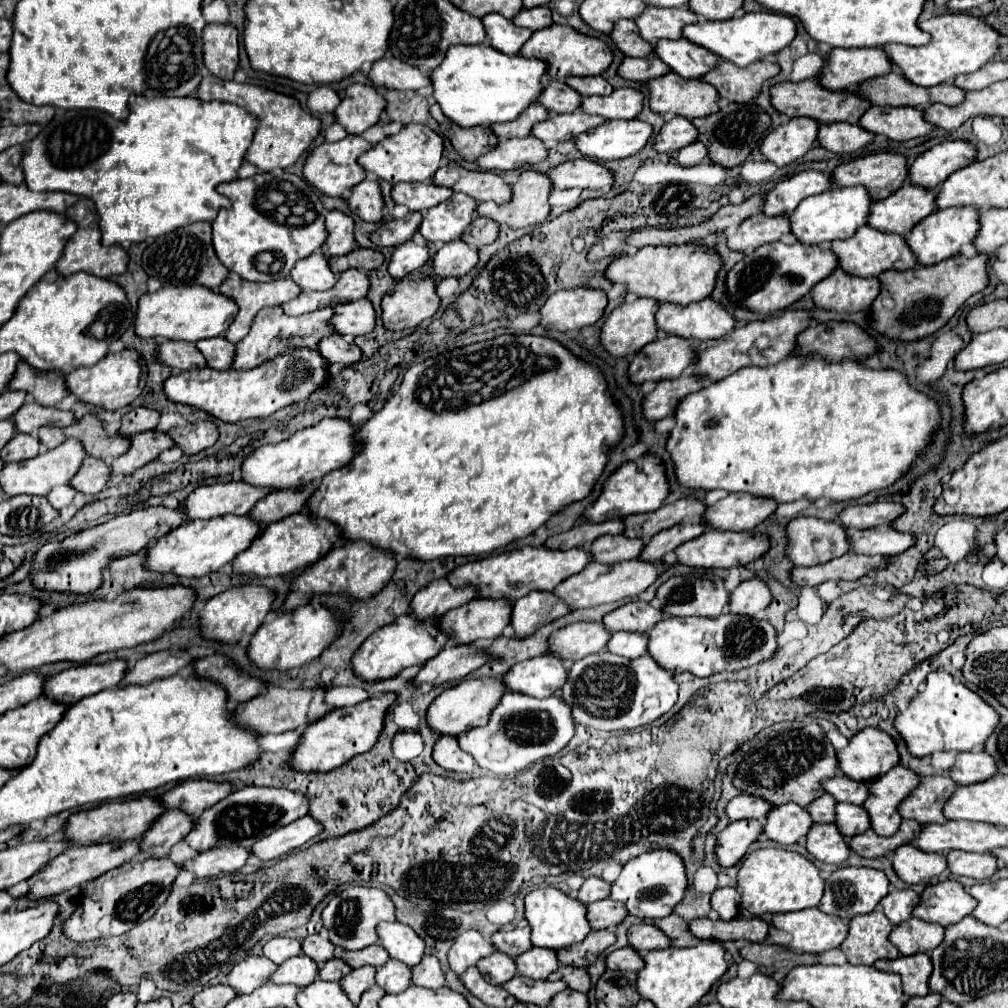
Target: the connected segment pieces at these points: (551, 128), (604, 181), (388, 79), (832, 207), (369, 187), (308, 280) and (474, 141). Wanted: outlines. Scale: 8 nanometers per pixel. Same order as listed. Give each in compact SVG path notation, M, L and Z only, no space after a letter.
M572 112L572 114L552 114L548 120L536 124L532 128L532 136L536 134L542 142L560 142L560 140L574 140L576 136L602 126L606 120L602 116L590 116L586 112Z
M592 158L564 162L550 172L554 188L608 188L614 184L614 172Z
M382 58L374 62L368 76L376 86L394 88L394 90L418 90L432 84L428 74L420 72L416 66L410 66L400 58L398 60Z
M832 186L822 194L806 198L804 202L798 204L794 212L788 214L790 232L796 236L800 244L806 244L806 246L828 244L832 240L846 240L856 232L856 228L866 224L868 212L870 212L870 196L862 186L852 186L852 188Z
M364 180L352 188L348 196L348 204L356 216L366 222L380 222L384 210L384 196L380 188L380 180Z
M314 252L312 256L300 260L292 270L292 278L296 284L300 284L302 290L328 290L338 280L322 252Z
M434 104L430 106L430 114L440 122L440 130L450 138L456 152L468 162L476 162L476 158L498 146L498 138L488 126L460 128L452 120L448 120L448 116L444 116L444 112Z

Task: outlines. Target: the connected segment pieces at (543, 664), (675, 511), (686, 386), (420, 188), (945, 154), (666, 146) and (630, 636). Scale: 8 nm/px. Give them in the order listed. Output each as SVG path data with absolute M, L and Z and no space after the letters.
M544 654L514 664L502 676L502 684L510 692L546 698L554 694L560 688L560 684L564 684L564 676L566 668L562 660L552 654Z
M680 498L670 504L660 506L648 514L632 514L624 518L624 536L650 540L654 534L680 524L686 518L700 518L704 512L704 504L696 498Z
M684 374L684 376L678 376L678 378L672 378L672 380L660 380L656 384L656 388L644 396L642 400L642 414L648 422L656 422L656 420L662 420L664 416L670 416L676 408L676 404L702 388L702 382L700 380L692 380L692 376Z
M406 182L394 184L392 198L396 204L406 204L410 210L428 210L452 196L454 192L432 182Z
M942 142L920 154L908 168L908 182L936 190L952 172L974 162L976 148L970 142Z
M674 116L672 120L668 120L662 126L660 134L654 140L654 148L658 152L674 154L680 148L684 148L684 146L688 146L688 144L692 144L696 140L698 140L698 128L690 120Z
M616 632L606 644L606 650L624 658L638 658L646 654L646 644L648 644L648 634L638 634L638 632Z

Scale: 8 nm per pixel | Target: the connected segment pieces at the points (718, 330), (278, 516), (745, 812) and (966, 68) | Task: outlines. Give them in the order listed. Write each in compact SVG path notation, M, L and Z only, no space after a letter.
M710 298L688 306L660 304L656 312L658 330L668 336L686 340L712 340L728 334L734 328L734 318Z
M314 486L300 490L276 490L260 498L254 508L248 512L248 518L254 520L260 528L266 528L272 522L278 522L290 514L296 514L304 508L304 500L312 494Z
M742 794L736 796L728 802L726 806L726 814L730 816L730 820L744 820L744 818L756 818L760 822L766 820L768 812L772 810L772 804L764 798L752 796L752 794Z
M948 12L934 16L930 20L920 20L920 28L932 34L930 44L926 46L906 46L906 44L888 44L884 46L890 60L900 66L904 76L918 86L936 86L950 82L960 74L970 74L988 64L1000 50L1000 32L988 26L984 20L964 12Z

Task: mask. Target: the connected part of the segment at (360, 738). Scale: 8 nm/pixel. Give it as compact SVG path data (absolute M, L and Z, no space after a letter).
M380 694L372 696L360 704L348 706L348 708L334 708L320 720L308 724L294 746L294 752L290 754L290 768L296 772L330 772L334 768L340 768L348 760L352 760L356 754L368 752L372 744L376 742L382 724L384 714L388 706L394 702L394 694Z

